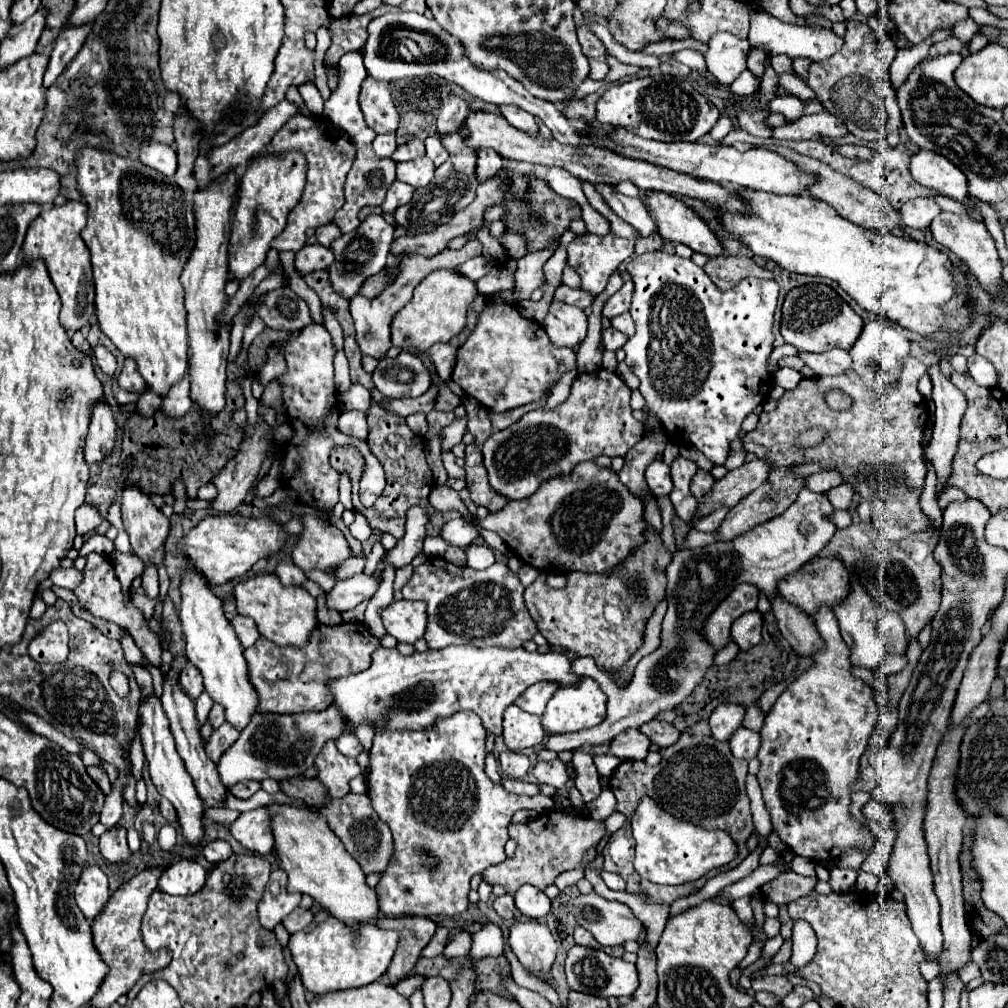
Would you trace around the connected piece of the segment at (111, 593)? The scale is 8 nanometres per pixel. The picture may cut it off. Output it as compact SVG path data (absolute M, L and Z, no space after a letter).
M88 554L88 564L84 568L84 580L82 584L74 590L74 594L78 596L80 604L92 612L96 618L104 618L104 620L110 620L110 622L116 622L120 628L126 628L132 638L136 640L138 648L144 652L144 656L148 658L148 662L156 668L162 666L162 648L160 648L160 638L156 632L150 630L150 624L148 620L142 616L142 612L132 604L132 602L126 602L126 598L120 594L120 582L118 578L114 576L114 568L112 568L112 562L110 558L104 560L104 556L100 554Z

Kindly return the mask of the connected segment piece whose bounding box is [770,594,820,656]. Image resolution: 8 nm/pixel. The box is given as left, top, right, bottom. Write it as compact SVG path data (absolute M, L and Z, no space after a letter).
M776 594L770 602L778 628L784 634L784 638L790 642L790 646L800 656L812 654L812 650L820 646L820 636L816 634L812 618L806 612L802 612L798 606L786 602L780 594Z

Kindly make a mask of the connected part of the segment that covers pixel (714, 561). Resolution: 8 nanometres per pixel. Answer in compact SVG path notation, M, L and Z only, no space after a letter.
M802 490L792 508L772 518L772 522L764 522L760 530L750 530L744 538L736 538L736 542L714 542L704 548L678 550L666 568L668 612L662 622L660 646L638 662L634 678L624 690L606 692L608 716L600 726L574 734L552 734L544 748L562 752L610 742L620 732L638 728L652 720L658 712L676 708L696 684L700 684L700 678L712 666L716 652L700 636L700 628L708 614L742 582L758 586L768 598L772 598L776 594L776 582L784 572L798 570L802 564L818 556L818 552L830 542L836 532L832 512L834 508L828 498Z

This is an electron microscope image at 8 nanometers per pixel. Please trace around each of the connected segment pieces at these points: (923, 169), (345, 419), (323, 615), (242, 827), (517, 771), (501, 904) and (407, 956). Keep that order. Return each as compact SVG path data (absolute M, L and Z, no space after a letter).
M920 150L912 156L912 176L922 186L948 198L962 200L968 196L968 180L964 172L936 152Z
M346 410L346 412L340 414L338 424L340 424L340 430L342 430L344 434L356 436L356 438L360 438L360 440L366 440L366 438L368 438L368 424L366 424L366 414L364 414L364 412Z
M318 597L317 601L317 619L320 624L335 626L343 622L341 613L332 612L326 607L325 597Z
M262 806L262 808L240 814L232 822L230 832L246 850L260 856L268 856L274 846L272 832L268 830L268 826L270 826L268 810Z
M502 750L498 762L500 762L502 774L508 778L524 778L530 768L530 760L524 754L512 752L512 750Z
M504 894L504 896L498 896L494 902L492 902L494 910L498 912L500 918L504 920L512 920L514 914L516 914L516 906L514 906L514 898L510 894Z
M380 916L380 918L376 918L376 926L394 928L400 932L398 950L396 950L392 964L388 968L388 974L386 974L386 980L396 984L402 978L406 978L408 972L414 968L416 960L420 958L422 948L434 936L436 924L430 918L420 918L420 916L402 916L402 918Z

